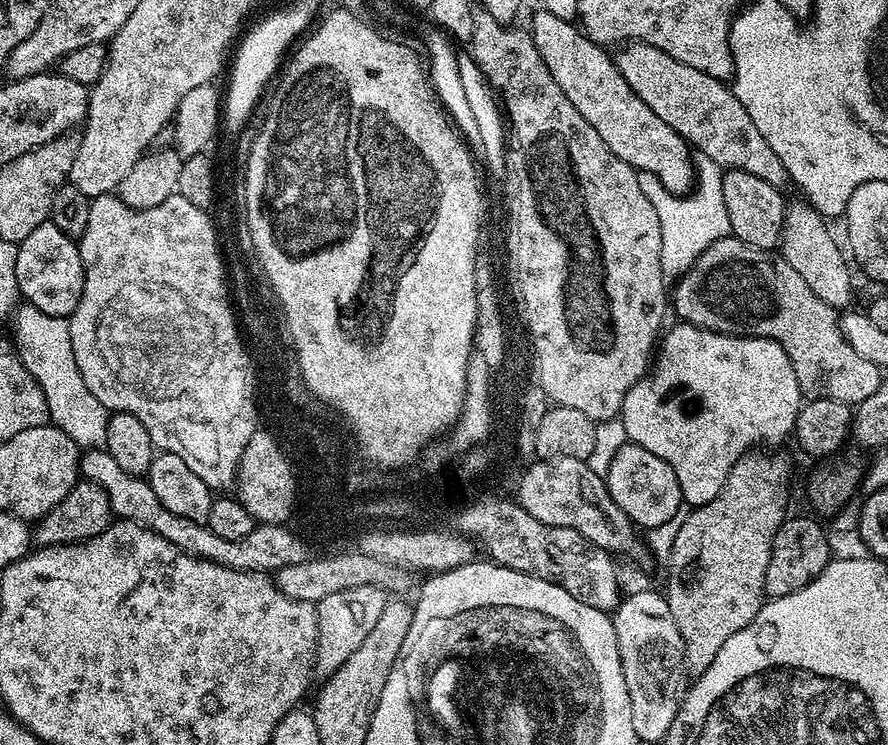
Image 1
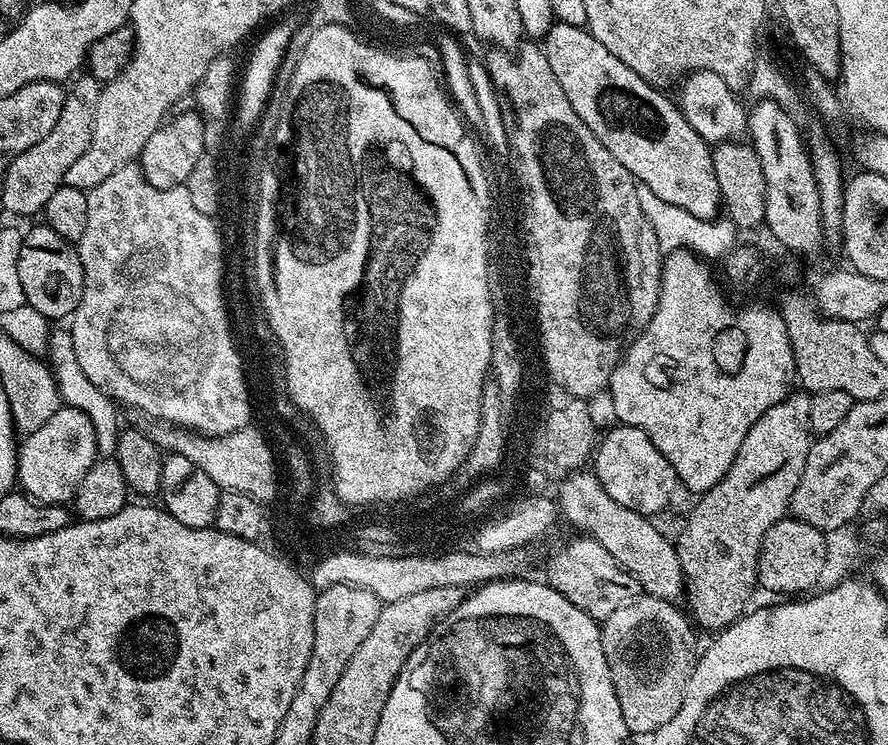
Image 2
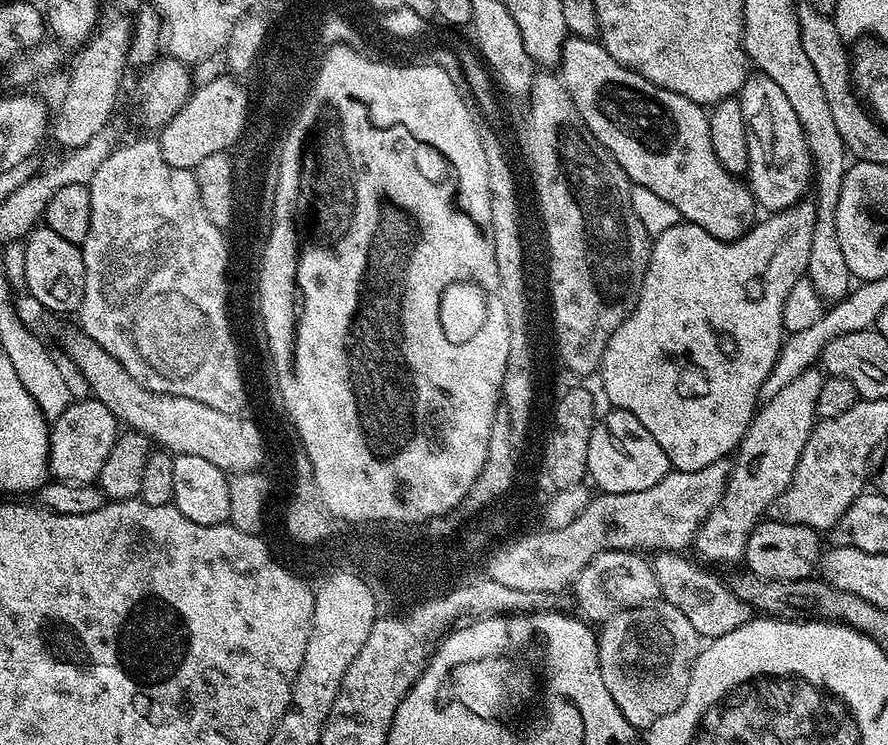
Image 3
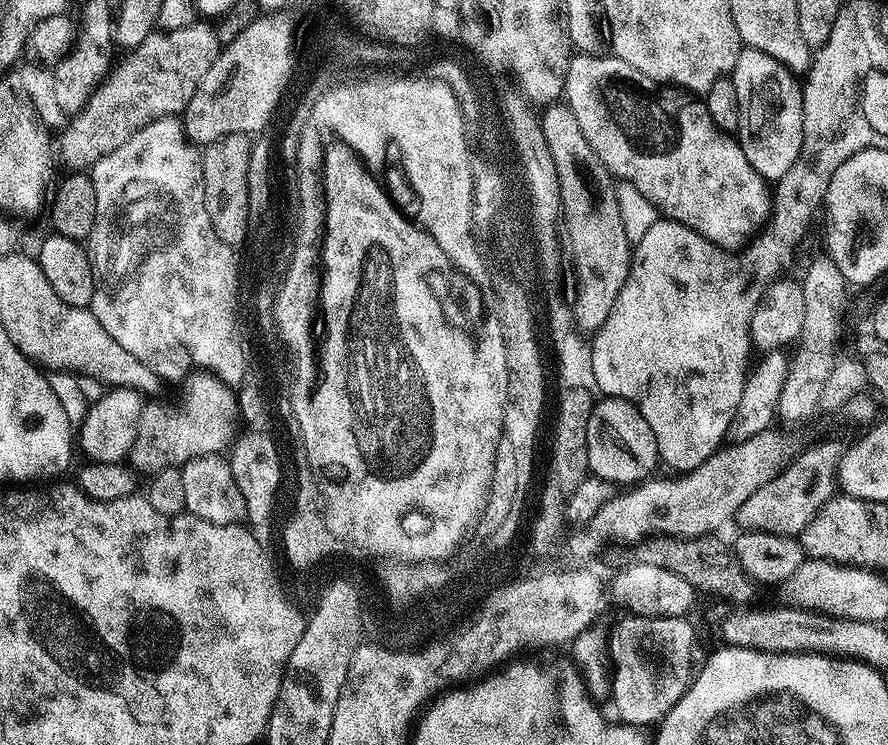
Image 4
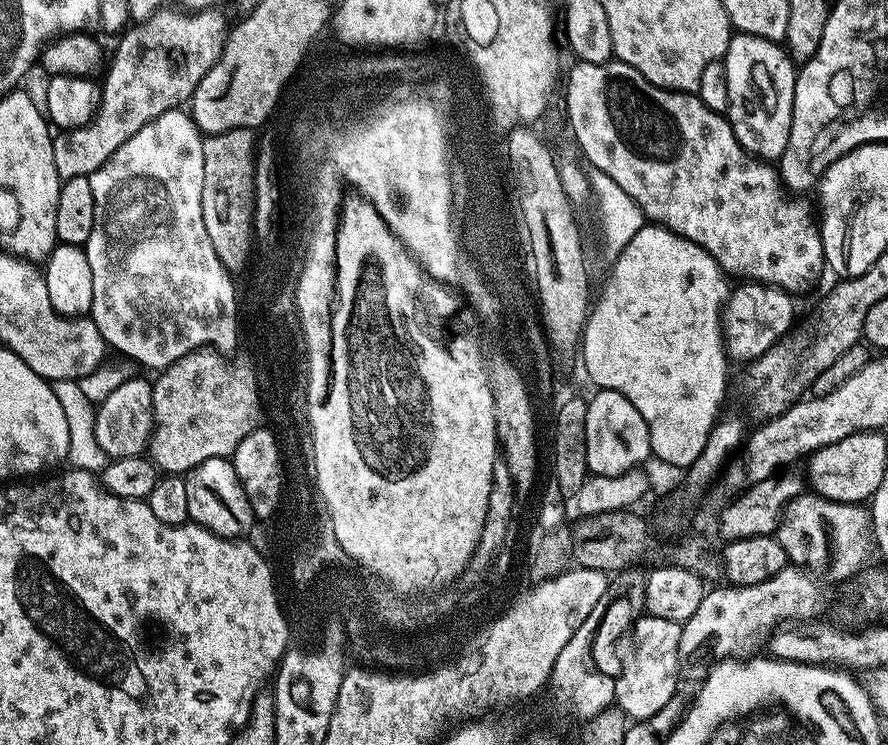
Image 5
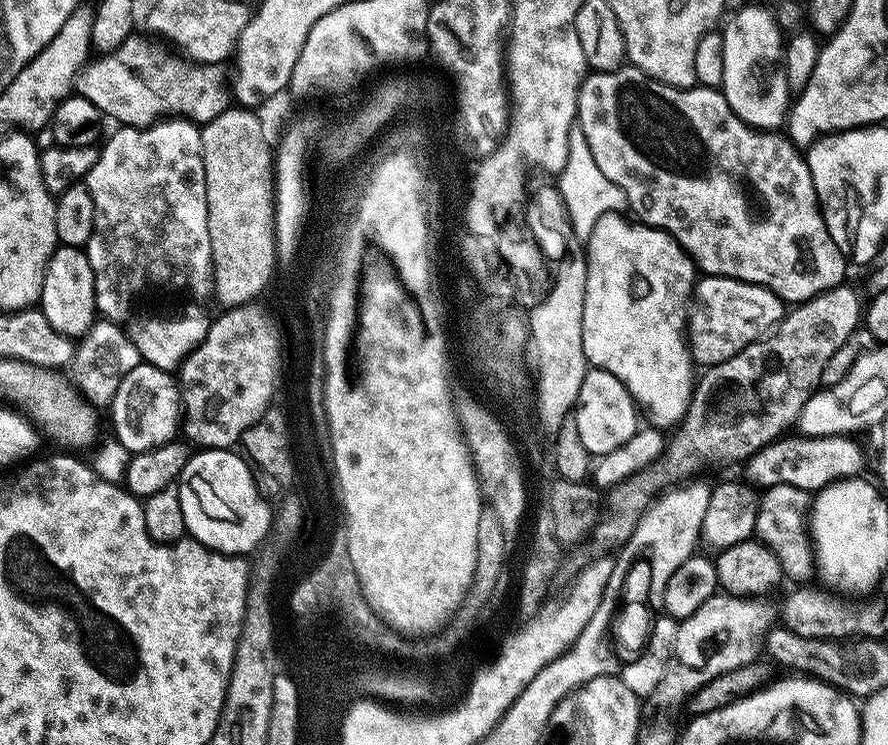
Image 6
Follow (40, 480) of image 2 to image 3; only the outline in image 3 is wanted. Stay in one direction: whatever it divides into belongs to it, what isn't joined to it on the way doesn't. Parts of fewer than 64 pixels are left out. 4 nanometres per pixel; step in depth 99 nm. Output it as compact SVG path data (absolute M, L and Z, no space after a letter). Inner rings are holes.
M95 398L87 399L77 399L70 404L69 408L60 417L51 421L48 433L48 471L57 481L74 484L93 483L99 477L102 466L110 454L110 450L116 444L118 435L116 416L110 414L110 410L106 410L106 406L102 401Z

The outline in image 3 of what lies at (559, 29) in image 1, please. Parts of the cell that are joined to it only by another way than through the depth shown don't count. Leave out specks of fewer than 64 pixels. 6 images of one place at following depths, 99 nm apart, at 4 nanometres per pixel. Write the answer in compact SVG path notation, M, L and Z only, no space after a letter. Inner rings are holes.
M569 35L565 39L564 52L560 55L558 65L558 75L563 80L570 98L574 102L574 106L578 106L578 114L582 114L582 118L586 122L590 134L594 134L594 138L598 138L601 146L616 159L618 166L622 166L622 170L628 175L628 179L632 184L646 186L646 190L654 190L654 194L658 194L658 198L666 198L666 202L670 202L675 206L681 221L693 224L694 226L702 226L702 230L706 230L706 234L710 234L714 238L731 242L738 239L739 236L744 236L748 233L748 229L752 227L754 221L757 219L756 212L758 213L758 205L753 200L752 190L748 187L747 183L743 179L731 176L718 162L718 158L714 154L714 146L710 142L708 112L701 105L695 104L694 101L682 94L674 94L670 90L666 90L662 86L658 86L654 82L642 78L636 72L631 72L629 68L619 64L604 49L603 44L597 42L595 39L584 40L581 36Z

